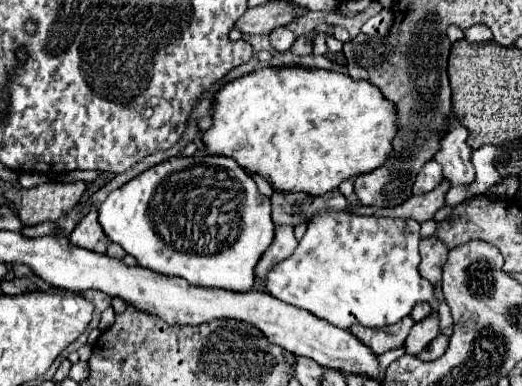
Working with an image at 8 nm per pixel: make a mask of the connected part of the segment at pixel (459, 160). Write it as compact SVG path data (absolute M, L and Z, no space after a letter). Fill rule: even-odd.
M450 114L448 130L440 140L440 150L434 160L444 168L444 176L452 186L466 186L474 181L474 166L470 162L472 148L466 144L466 138L468 130L454 114Z

